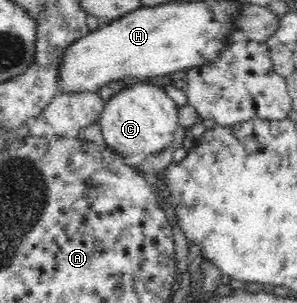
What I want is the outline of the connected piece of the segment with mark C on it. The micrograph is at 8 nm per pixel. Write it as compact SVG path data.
M147 81L127 86L105 101L97 124L108 147L122 156L142 156L144 163L147 155L162 152L174 140L174 132L179 127L178 107L162 85Z

